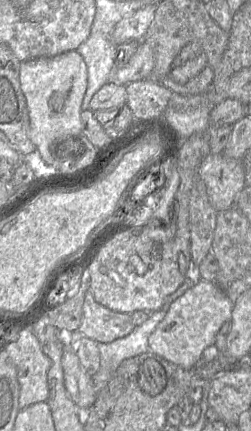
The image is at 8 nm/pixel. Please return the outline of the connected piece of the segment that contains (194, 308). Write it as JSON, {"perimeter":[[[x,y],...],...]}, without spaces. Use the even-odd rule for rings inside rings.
{"perimeter":[[[199,279],[170,305],[165,317],[148,338],[150,351],[184,368],[193,369],[203,351],[216,342],[223,324],[230,322],[234,302],[215,281]]]}

